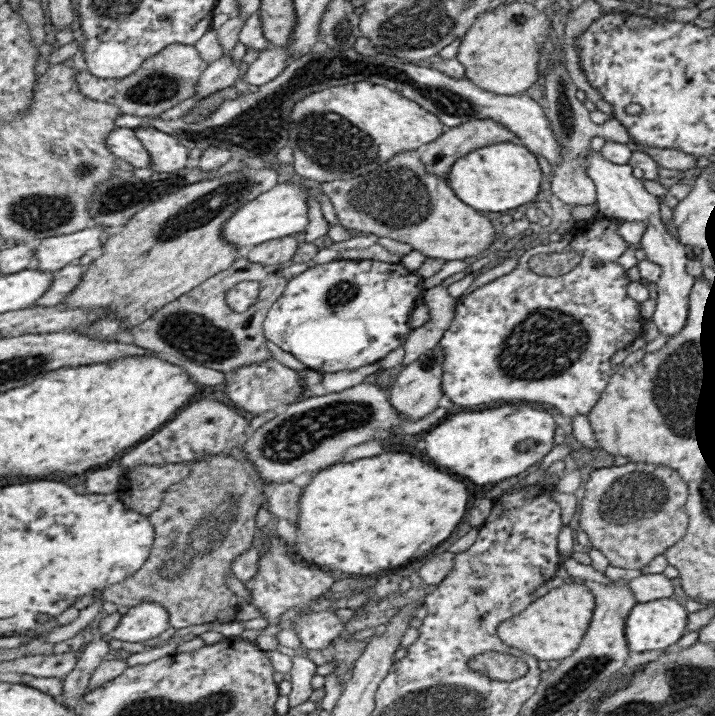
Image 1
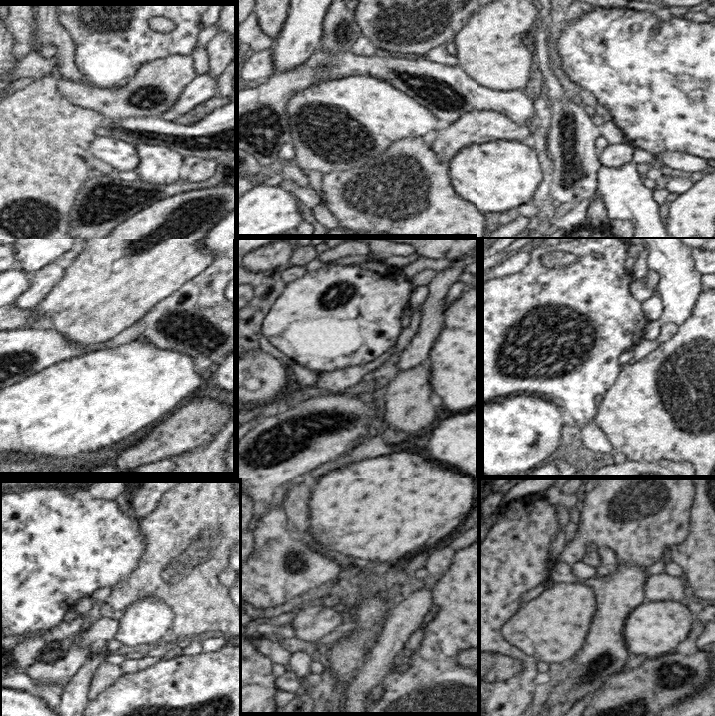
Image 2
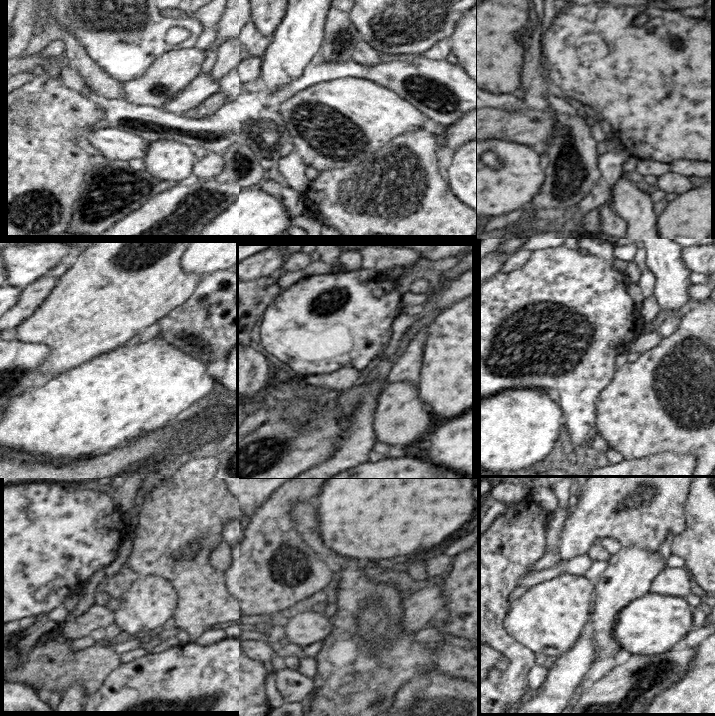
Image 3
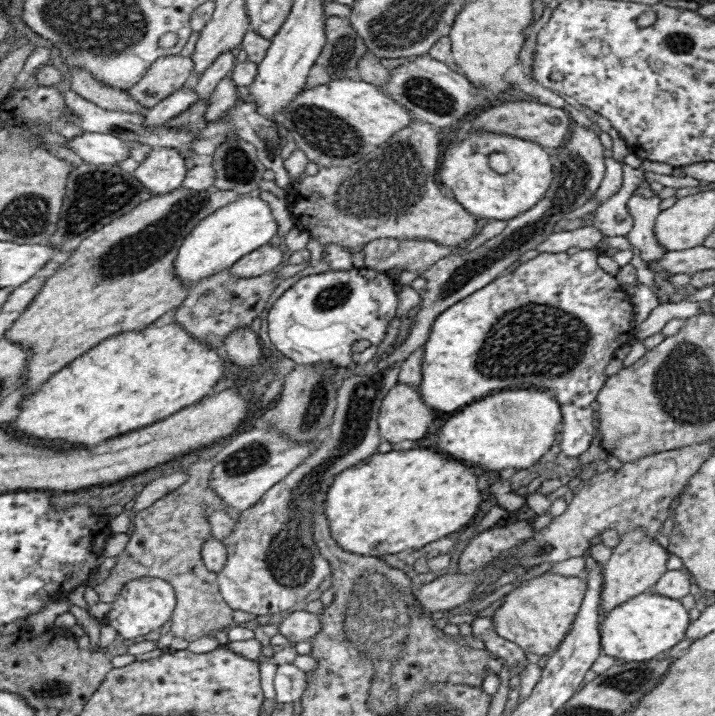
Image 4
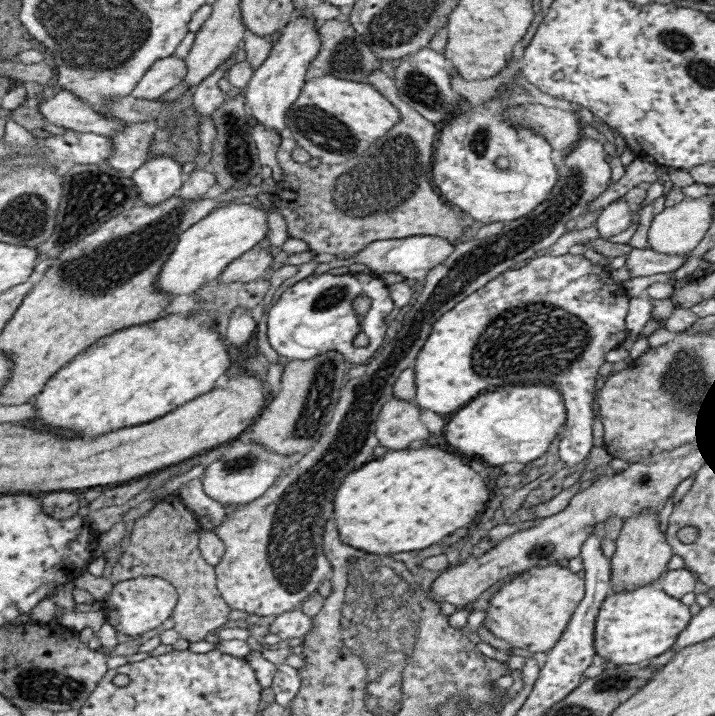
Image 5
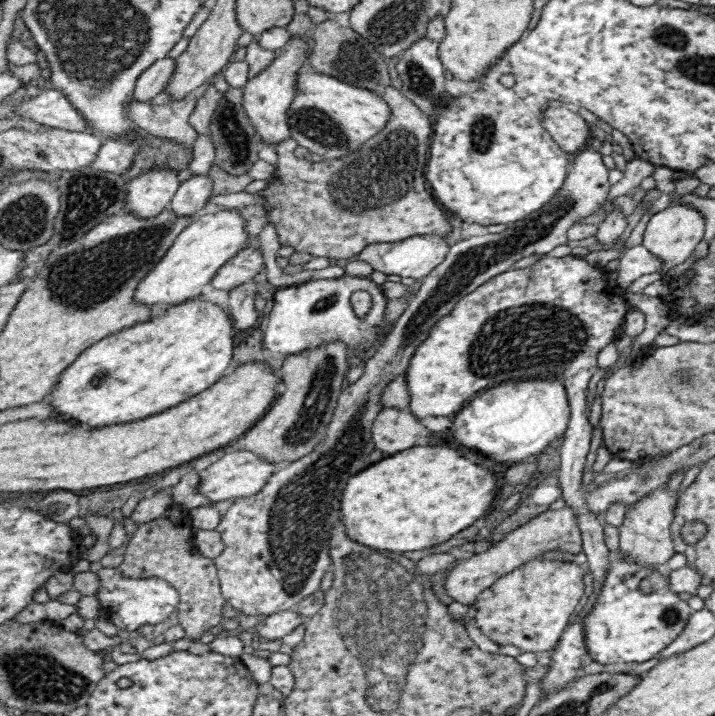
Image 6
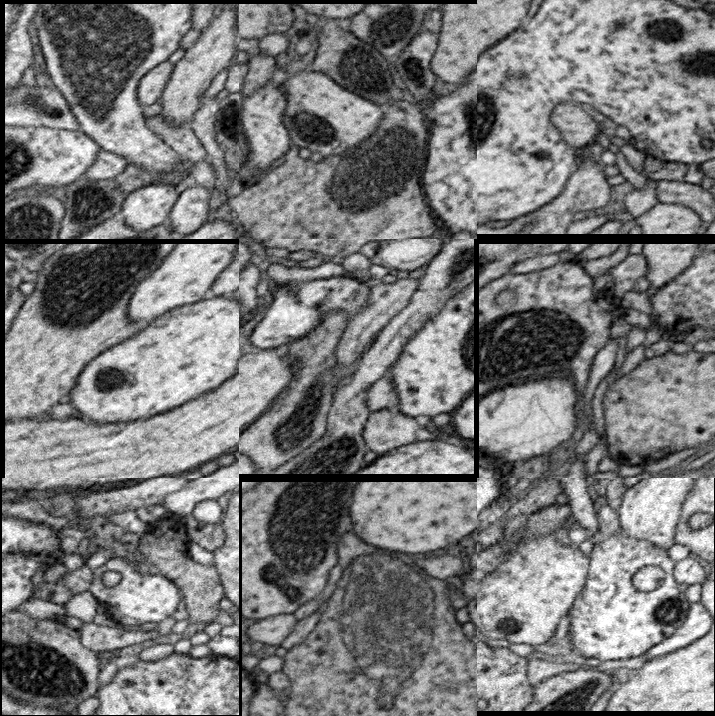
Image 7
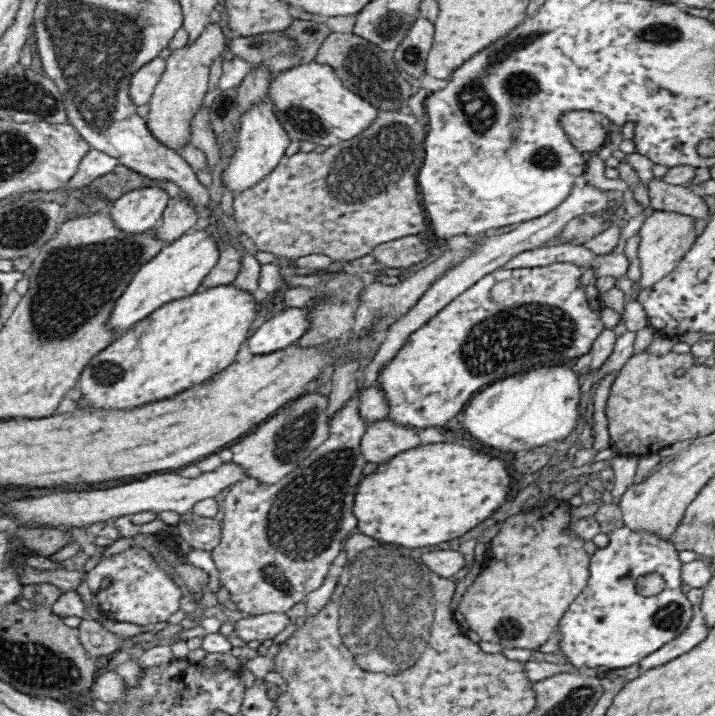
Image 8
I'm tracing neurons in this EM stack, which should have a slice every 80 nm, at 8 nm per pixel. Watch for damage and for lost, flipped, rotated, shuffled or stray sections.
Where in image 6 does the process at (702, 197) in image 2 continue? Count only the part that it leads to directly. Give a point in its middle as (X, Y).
(671, 235)

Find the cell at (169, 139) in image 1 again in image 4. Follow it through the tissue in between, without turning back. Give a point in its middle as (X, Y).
(163, 170)

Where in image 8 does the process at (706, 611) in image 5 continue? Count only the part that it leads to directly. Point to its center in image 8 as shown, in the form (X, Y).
(697, 630)

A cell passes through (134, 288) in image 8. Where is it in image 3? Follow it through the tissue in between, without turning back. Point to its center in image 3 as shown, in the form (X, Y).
(249, 217)

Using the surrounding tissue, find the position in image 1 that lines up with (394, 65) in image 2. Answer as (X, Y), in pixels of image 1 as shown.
(394, 70)

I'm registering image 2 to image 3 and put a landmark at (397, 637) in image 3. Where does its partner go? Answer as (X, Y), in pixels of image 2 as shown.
(400, 631)

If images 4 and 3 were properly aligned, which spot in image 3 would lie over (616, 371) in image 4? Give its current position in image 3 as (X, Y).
(620, 368)

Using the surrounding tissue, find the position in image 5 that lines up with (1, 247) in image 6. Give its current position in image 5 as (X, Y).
(1, 247)

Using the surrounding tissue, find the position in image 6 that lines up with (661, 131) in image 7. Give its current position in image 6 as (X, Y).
(662, 136)

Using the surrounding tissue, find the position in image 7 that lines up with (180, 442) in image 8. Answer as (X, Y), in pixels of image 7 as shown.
(185, 446)

